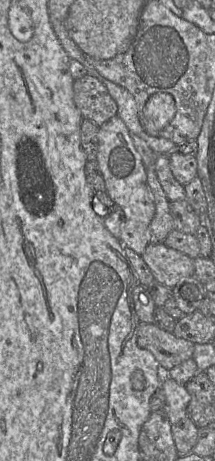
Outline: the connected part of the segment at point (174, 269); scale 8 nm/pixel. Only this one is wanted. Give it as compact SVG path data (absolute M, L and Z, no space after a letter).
M150 243L141 256L150 268L154 281L170 289L195 272L194 259L163 243Z

